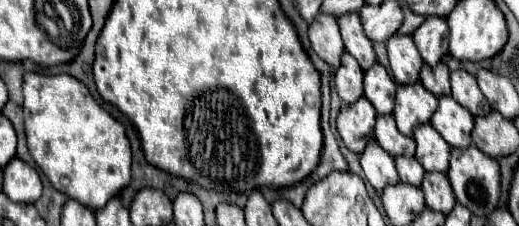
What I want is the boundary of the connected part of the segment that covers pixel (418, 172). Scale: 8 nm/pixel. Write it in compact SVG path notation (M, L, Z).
M395 158L397 162L397 172L399 172L399 178L403 184L413 184L413 186L421 186L421 180L423 180L423 166L415 160L415 158Z

